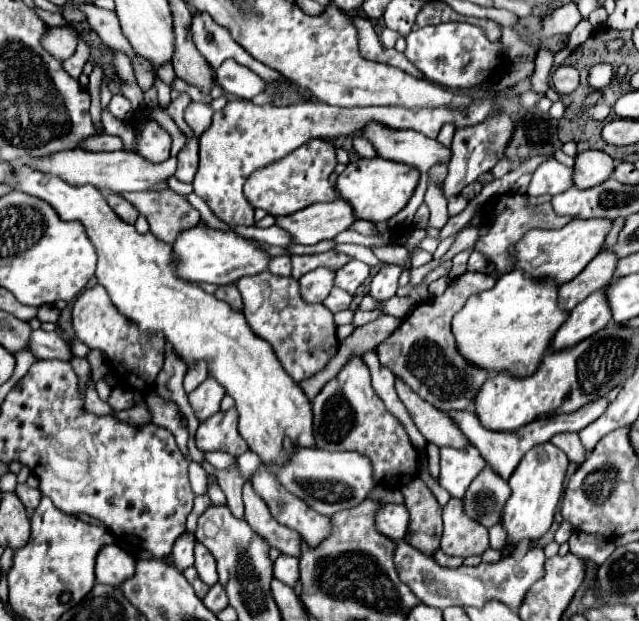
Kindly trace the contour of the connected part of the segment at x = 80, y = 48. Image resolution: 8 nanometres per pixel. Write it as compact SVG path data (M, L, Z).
M79 36L79 42L77 42L77 50L73 56L69 56L65 62L63 62L63 68L73 76L73 78L79 78L79 74L83 72L83 66L87 64L89 60L89 44Z

